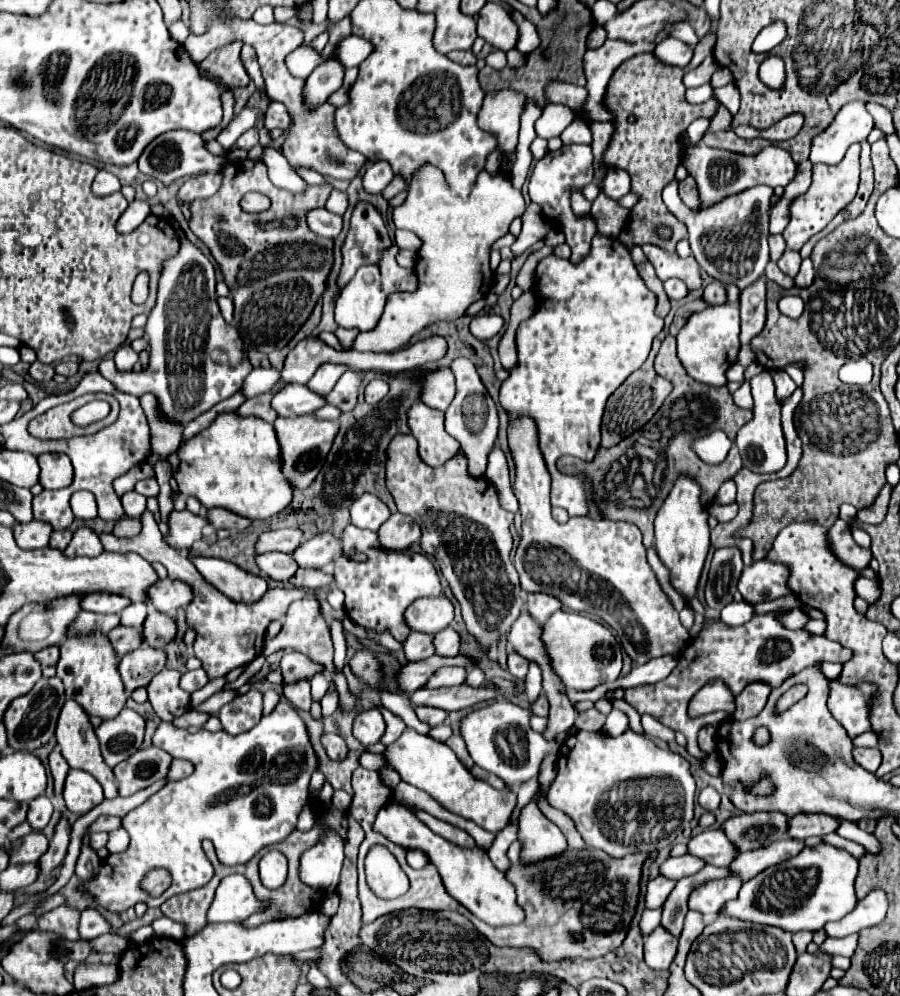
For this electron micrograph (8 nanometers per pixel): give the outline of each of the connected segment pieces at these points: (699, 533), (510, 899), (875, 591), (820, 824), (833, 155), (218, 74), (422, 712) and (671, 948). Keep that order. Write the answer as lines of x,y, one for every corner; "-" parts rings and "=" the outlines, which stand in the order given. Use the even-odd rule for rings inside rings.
679,476
655,518
655,548
661,562
671,570
671,582
685,598
695,596
703,562
709,552
709,508
701,500
701,486
693,476
=
387,804
377,814
377,820
375,820
373,828
375,828
375,832
385,834
389,840
393,840
395,844
401,844
403,848
419,848
419,850
427,852
429,860
437,866
447,892
459,904
463,904
469,912
473,912
477,918
481,918
483,922
487,922
489,926
519,924
525,918
521,906
517,904
513,884
505,878
503,872
499,872
491,864
491,860
489,860
489,856
487,856
485,850
463,850
463,848
455,846
453,842
449,842
449,840
441,838
439,834
431,832
403,804
=
859,578
855,582
855,592
861,594
861,598
867,602
867,604
875,604
881,596
881,586
877,580
869,580
869,578
=
799,814
789,820
791,820
789,836
797,840
805,840
809,836
831,834
839,828
839,820
829,814
=
853,100
845,104
835,120
811,140
811,156
813,164
837,164
843,160
847,148
853,142
863,142
873,130
873,118
865,108
863,100
=
233,40
223,48
217,48
199,64
199,68
209,76
215,76
217,80
227,80
231,88
249,84
249,76
239,58
241,46
243,46
241,40
=
415,706
415,714
421,722
429,726
439,726
447,718
447,712
441,708
429,708
429,706
=
655,928
647,938
645,938
645,962
653,970
667,970
677,954
677,944
679,940
661,928

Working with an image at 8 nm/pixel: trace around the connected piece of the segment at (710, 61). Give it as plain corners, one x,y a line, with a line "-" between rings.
713,56
705,58
697,68
685,72
685,76
683,76
685,88
695,88
695,86
701,86
701,84
709,82
709,80
711,80
711,74
715,72
715,68
717,68
715,58
713,58

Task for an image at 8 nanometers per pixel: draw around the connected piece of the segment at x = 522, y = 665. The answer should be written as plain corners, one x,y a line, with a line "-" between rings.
509,652
509,662
507,662
507,668
509,668
509,672
511,672
515,678
523,680
523,678
527,676
529,662
527,662
523,656
519,656
517,652

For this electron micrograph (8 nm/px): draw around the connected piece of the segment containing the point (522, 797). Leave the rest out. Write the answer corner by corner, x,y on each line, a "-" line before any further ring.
538,776
533,777
519,786
519,789
516,790
517,806
515,807
515,812
513,812
513,818
511,818
511,820
517,820
517,818
519,818
521,808
532,800
539,787

